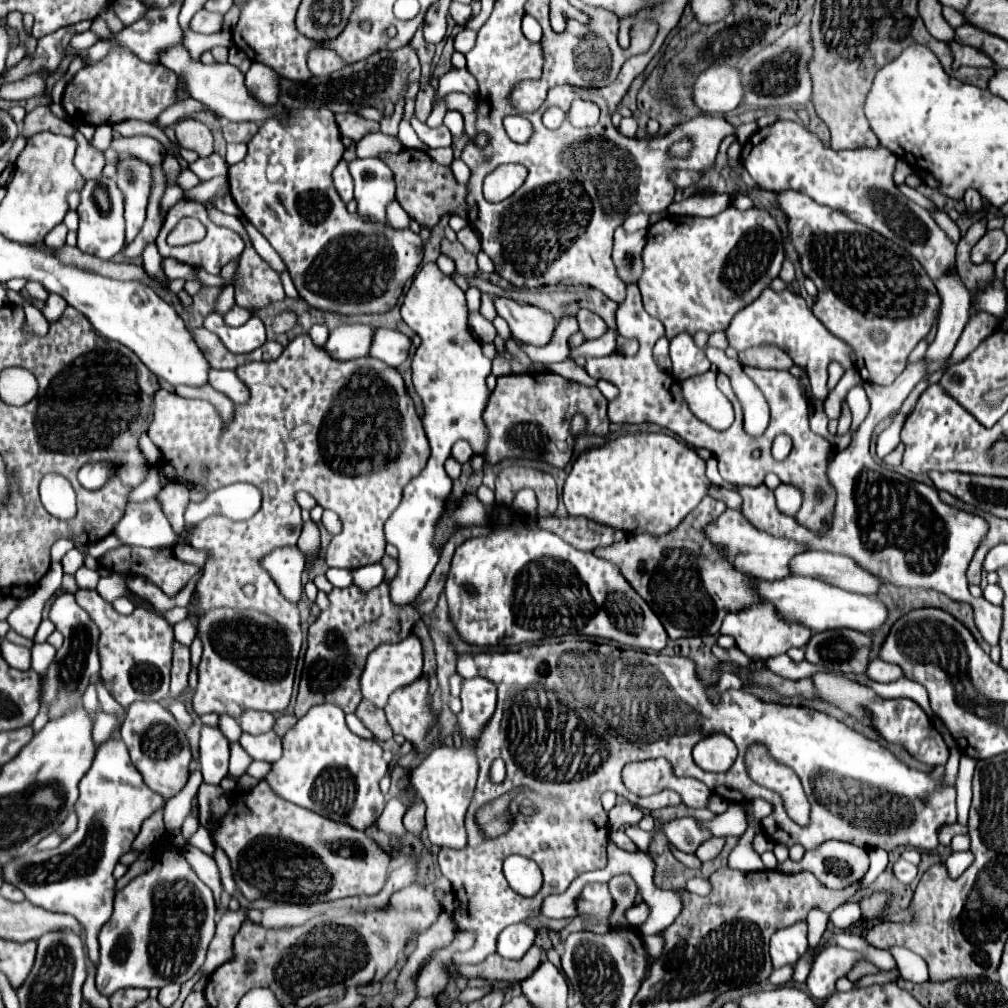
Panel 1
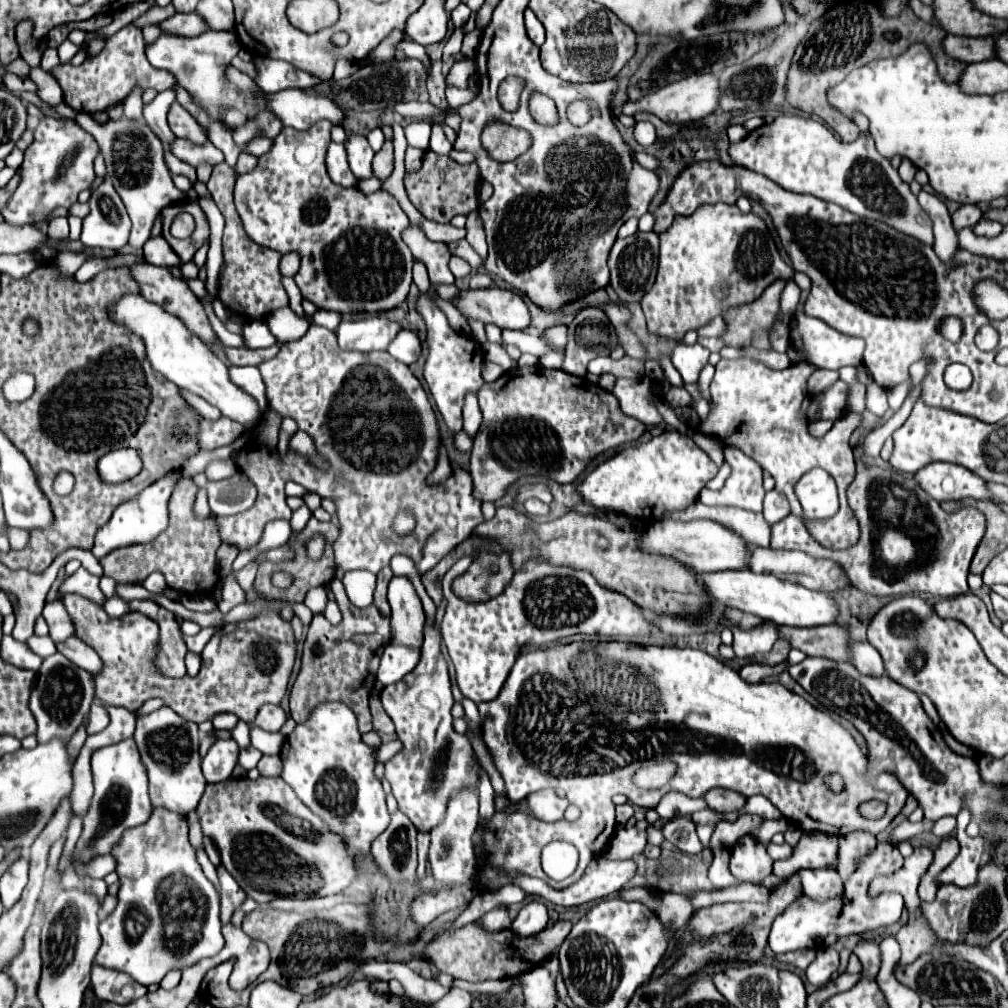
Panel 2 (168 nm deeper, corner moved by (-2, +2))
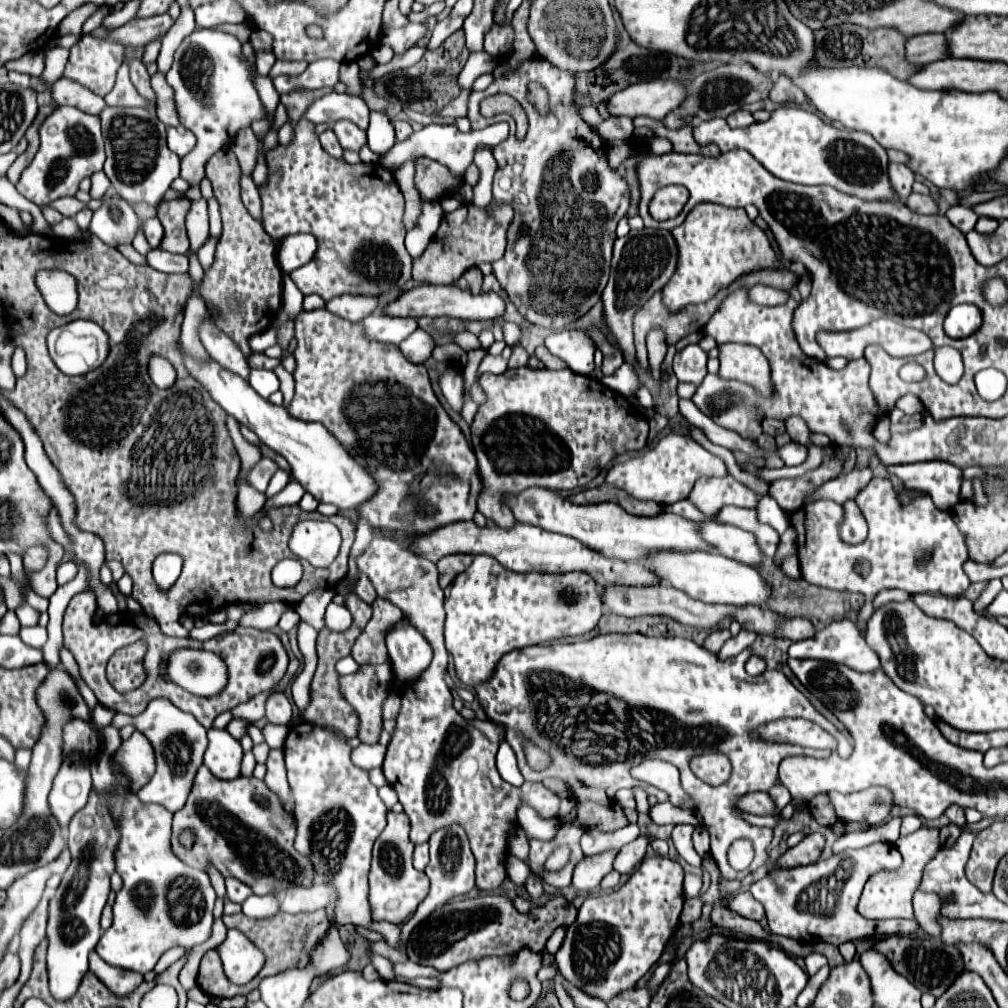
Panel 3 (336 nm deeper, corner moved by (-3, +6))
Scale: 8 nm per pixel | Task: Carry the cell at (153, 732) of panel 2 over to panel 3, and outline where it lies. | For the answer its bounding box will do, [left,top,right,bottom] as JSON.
[113,700,207,812]

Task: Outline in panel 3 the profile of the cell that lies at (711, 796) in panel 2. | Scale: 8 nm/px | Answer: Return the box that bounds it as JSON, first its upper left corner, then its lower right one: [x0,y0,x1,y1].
[739,792,775,816]

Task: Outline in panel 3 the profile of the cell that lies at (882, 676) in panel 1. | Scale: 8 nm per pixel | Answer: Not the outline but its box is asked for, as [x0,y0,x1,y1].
[789,620,879,672]

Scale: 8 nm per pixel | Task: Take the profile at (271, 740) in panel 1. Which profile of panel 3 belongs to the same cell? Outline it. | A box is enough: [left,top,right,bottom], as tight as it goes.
[263,724,289,748]

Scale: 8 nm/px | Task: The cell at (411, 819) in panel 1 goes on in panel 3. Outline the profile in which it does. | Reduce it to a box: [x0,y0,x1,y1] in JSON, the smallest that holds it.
[413,842,429,870]

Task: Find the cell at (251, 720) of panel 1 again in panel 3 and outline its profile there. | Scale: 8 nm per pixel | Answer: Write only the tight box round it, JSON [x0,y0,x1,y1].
[265,692,291,724]

